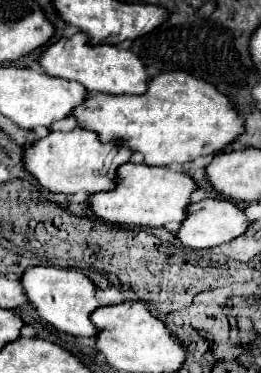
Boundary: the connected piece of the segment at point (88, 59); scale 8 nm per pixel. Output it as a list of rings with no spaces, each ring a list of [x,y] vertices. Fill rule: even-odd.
[[[77,33],[69,39],[63,37],[57,43],[49,45],[47,49],[43,49],[39,63],[49,75],[79,81],[93,95],[95,93],[143,95],[147,91],[147,81],[149,81],[147,67],[143,61],[139,61],[139,57],[135,57],[133,51],[113,47],[109,43],[93,45],[91,37],[87,37],[85,33]]]

